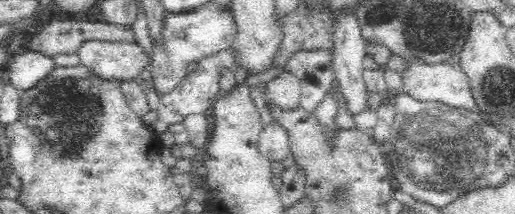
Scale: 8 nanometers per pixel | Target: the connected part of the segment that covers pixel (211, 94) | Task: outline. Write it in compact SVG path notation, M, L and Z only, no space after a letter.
M222 49L216 52L216 54L201 58L198 60L196 71L187 74L185 79L173 92L159 96L158 118L150 125L151 129L157 135L162 134L162 132L168 132L170 126L184 124L186 116L192 116L192 114L209 114L214 101L222 95L219 88L220 72L222 72L224 67L234 67L232 53L229 49Z

